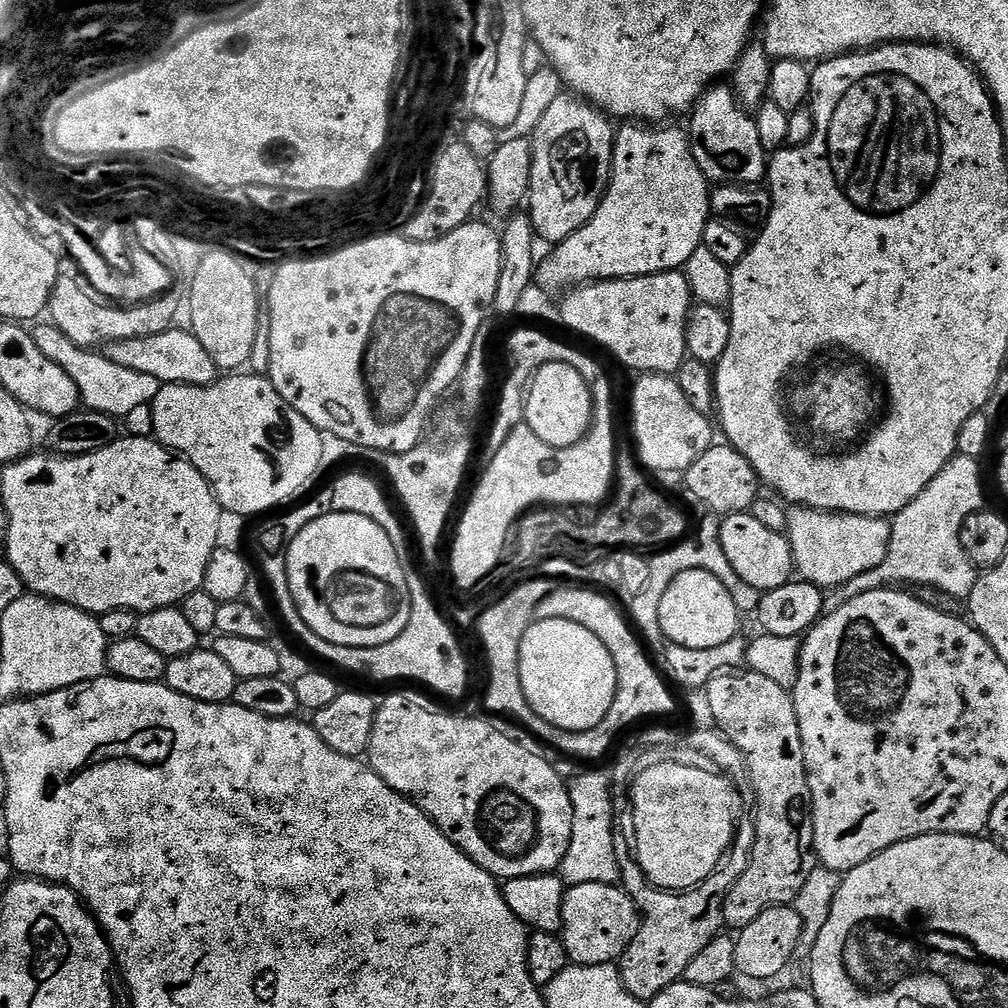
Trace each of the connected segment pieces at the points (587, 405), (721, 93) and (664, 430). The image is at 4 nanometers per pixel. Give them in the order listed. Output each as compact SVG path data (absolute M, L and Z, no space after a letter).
M550 362L532 375L524 393L523 423L555 448L578 444L593 425L593 398L582 375L562 362Z
M713 86L696 101L691 109L690 117L692 121L686 127L688 145L692 151L694 162L698 170L709 182L716 186L735 184L737 186L756 186L765 179L766 176L766 149L760 144L758 130L755 119L747 111L744 111L736 102L736 96L731 87Z
M644 374L639 379L632 388L632 432L636 435L639 463L656 472L682 474L707 448L713 447L709 417L694 410L686 394L682 394L679 379L668 374Z

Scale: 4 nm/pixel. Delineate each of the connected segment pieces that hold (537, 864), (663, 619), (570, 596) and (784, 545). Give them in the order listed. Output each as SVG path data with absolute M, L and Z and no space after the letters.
M396 692L393 696L386 697L384 701L382 699L379 701L366 753L367 763L372 771L378 773L395 792L416 804L435 822L438 830L442 830L446 839L454 842L454 846L461 848L479 868L496 877L497 881L503 882L523 876L543 876L555 873L564 861L564 855L568 849L568 839L572 833L570 819L572 807L568 801L565 781L553 770L547 759L543 760L542 757L535 756L530 749L523 748L518 741L511 740L504 732L499 732L491 724L491 722L493 723L491 719L488 719L489 721L479 720L476 716L451 716L448 712L432 712L431 706L428 705L427 698L429 699L429 697L424 696L419 696L416 692Z
M702 568L686 570L669 582L657 614L665 641L678 647L710 650L722 646L737 635L738 611L731 601L731 593L714 574Z
M554 588L551 594L547 595L535 609L537 619L562 618L563 621L575 622L586 628L603 644L611 661L614 662L616 688L624 688L624 684L640 684L640 680L636 680L636 676L640 676L640 664L636 664L636 660L649 660L649 655L643 647L640 648L639 639L635 636L627 619L624 616L622 618L617 608L606 597L596 593L598 591L586 589L588 590Z
M733 512L720 522L721 552L733 567L736 579L763 594L793 579L792 557L788 551L788 537L783 531L766 529L748 512Z

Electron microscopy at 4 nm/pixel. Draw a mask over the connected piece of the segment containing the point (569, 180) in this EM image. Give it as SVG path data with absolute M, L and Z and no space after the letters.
M561 94L547 107L533 130L526 215L533 233L539 239L541 236L548 246L561 244L594 218L594 210L598 210L612 174L614 127L611 123L611 119L591 104L572 94Z

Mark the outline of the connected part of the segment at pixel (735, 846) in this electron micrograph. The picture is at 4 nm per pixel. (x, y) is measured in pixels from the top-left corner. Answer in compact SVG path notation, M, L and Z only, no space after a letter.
M740 838L733 839L732 847L721 858L720 865L697 888L690 888L687 892L677 893L662 892L645 883L638 875L635 859L628 858L628 861L623 861L620 864L623 887L626 889L630 899L636 903L636 911L642 917L634 938L628 943L628 948L618 961L620 981L622 981L624 989L630 995L645 1002L653 1000L659 992L666 990L666 986L677 983L683 977L686 966L690 966L690 961L698 955L698 950L702 950L702 946L706 946L711 940L716 939L718 935L717 929L714 930L712 928L721 927L724 897L732 889L732 883L743 874L748 865L749 855L749 845L745 841L743 844Z

